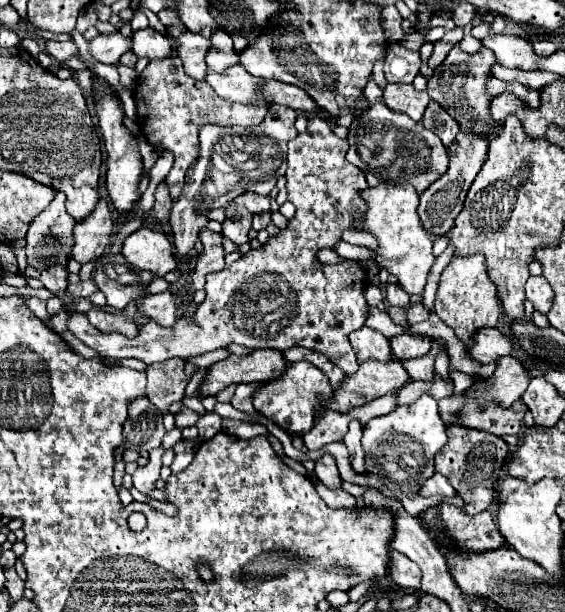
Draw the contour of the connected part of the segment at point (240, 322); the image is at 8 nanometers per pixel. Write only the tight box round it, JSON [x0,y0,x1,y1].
[68,116,368,374]

